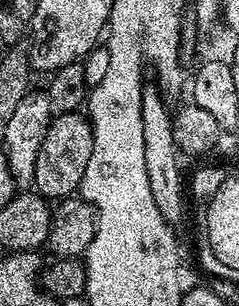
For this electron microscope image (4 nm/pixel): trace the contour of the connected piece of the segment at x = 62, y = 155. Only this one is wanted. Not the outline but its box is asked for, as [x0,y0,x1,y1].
[32,111,93,202]

